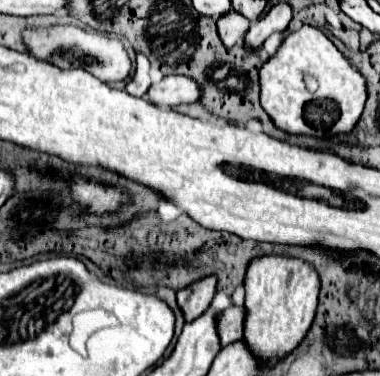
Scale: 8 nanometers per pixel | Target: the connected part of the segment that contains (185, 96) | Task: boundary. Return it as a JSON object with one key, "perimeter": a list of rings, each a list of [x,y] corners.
{"perimeter":[[[165,76],[161,82],[151,84],[147,100],[159,108],[175,108],[179,104],[189,104],[199,98],[197,84],[185,76]]]}

